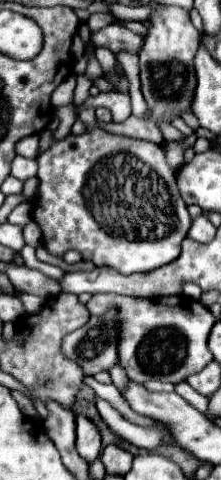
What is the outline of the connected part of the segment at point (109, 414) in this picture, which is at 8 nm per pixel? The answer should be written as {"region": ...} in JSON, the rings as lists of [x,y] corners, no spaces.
{"region":[[[97,399],[97,409],[101,413],[101,417],[105,419],[105,423],[111,427],[113,433],[117,433],[119,437],[127,439],[129,443],[137,445],[137,447],[145,447],[145,449],[157,449],[159,445],[163,445],[163,435],[169,435],[169,431],[163,425],[157,427],[139,427],[129,423],[127,419],[123,419],[107,401]]]}

